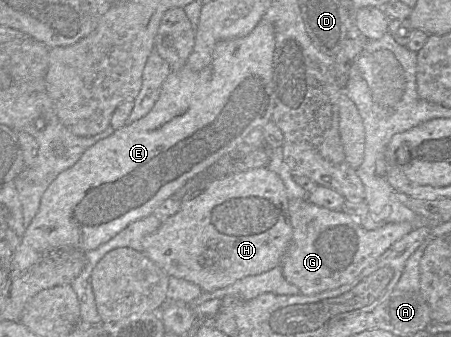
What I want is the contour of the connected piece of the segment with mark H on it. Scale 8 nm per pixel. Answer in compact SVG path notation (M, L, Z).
M255 168L236 174L231 174L226 177L211 179L209 182L205 182L205 184L205 188L199 189L191 195L186 195L181 201L180 210L173 216L163 221L155 232L147 235L143 239L142 252L150 260L162 268L170 277L176 277L192 282L198 285L202 292L213 292L217 289L225 288L239 279L247 276L261 274L280 265L283 256L291 242L293 229L288 211L288 203L290 198L279 175L267 168Z

